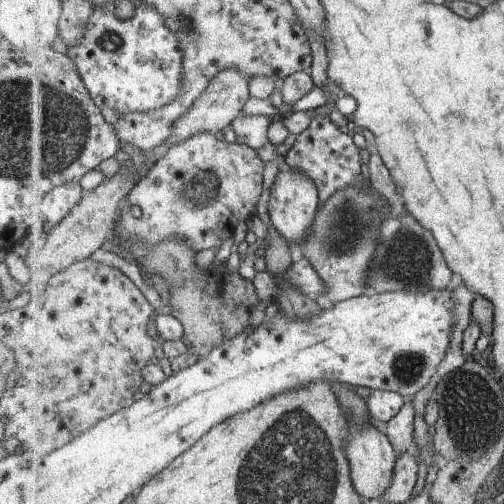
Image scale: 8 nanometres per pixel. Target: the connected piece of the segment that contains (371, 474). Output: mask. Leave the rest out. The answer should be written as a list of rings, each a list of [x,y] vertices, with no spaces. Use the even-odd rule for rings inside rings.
[[[348,417],[350,424],[350,442],[347,447],[348,459],[351,461],[352,476],[355,488],[364,500],[375,498],[383,502],[386,492],[394,483],[395,467],[398,460],[397,450],[389,440],[387,433],[381,432],[373,425],[359,425],[351,422],[352,417]]]

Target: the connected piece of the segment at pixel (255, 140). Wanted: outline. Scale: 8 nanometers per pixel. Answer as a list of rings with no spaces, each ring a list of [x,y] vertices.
[[[241,111],[233,120],[233,130],[237,134],[237,142],[249,144],[255,150],[270,142],[271,134],[268,128],[276,117],[269,115],[249,115]]]

